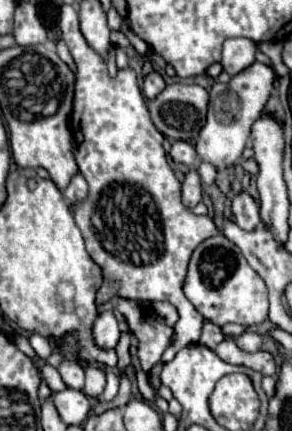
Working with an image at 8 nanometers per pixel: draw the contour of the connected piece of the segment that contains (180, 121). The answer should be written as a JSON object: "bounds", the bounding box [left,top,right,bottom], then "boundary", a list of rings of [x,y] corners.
{"bounds":[148,83,208,141],"boundary":[[[186,83],[168,85],[156,99],[148,103],[148,111],[156,129],[168,139],[182,139],[182,141],[196,139],[196,131],[200,133],[200,129],[206,123],[206,109],[208,109],[208,91],[200,85],[186,85]]]}

